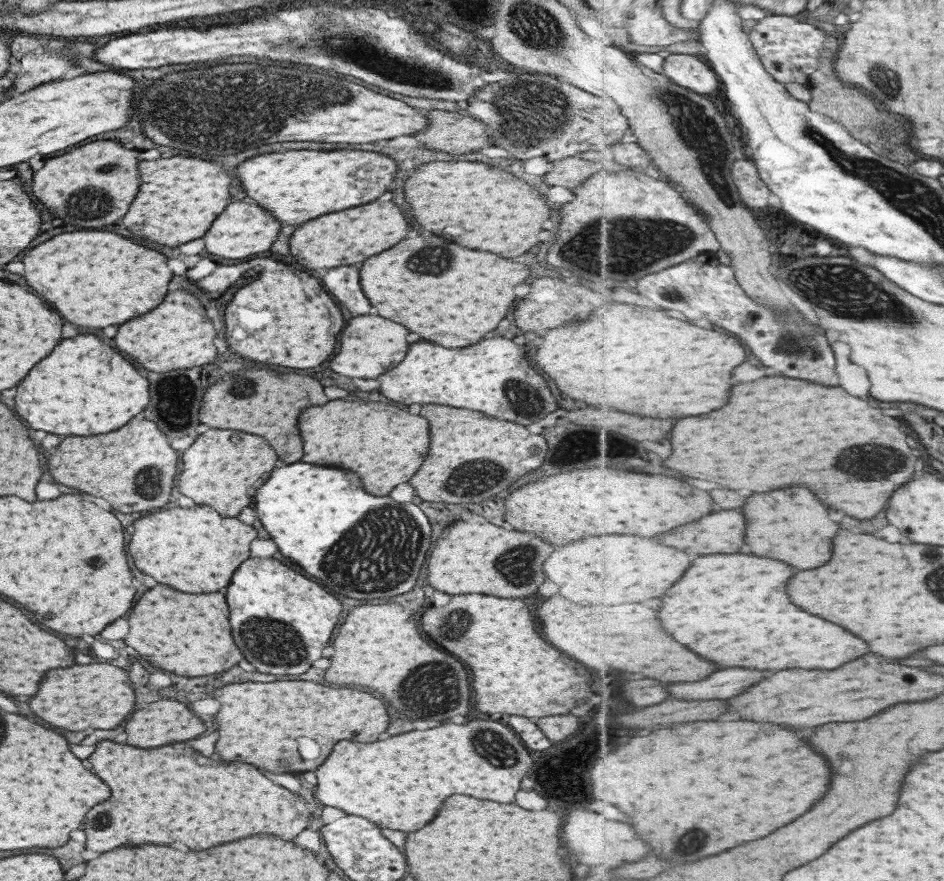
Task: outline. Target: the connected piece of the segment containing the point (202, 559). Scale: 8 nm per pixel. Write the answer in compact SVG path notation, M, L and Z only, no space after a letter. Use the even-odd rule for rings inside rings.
M195 506L195 508L187 508L187 510L171 508L171 510L153 512L149 516L135 520L127 550L129 550L137 570L141 570L143 574L149 574L159 584L171 586L179 592L201 594L201 592L215 592L229 584L233 570L245 558L249 558L249 544L255 536L257 536L257 532L251 526L241 524L237 518L221 518L209 506Z

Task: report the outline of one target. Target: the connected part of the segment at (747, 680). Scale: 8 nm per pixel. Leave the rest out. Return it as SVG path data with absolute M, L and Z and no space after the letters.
M727 668L721 672L715 672L703 682L687 682L687 684L673 684L669 686L669 692L673 698L679 700L727 700L733 698L753 684L761 682L763 678L771 676L769 670L749 670L749 668Z

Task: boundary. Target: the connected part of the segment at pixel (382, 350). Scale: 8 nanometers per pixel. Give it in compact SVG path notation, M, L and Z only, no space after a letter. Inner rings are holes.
M381 316L351 318L339 336L339 350L329 360L329 370L349 378L375 378L399 364L407 352L407 330Z

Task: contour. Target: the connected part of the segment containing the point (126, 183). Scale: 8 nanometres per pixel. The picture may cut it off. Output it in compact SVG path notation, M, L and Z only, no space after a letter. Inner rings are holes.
M99 140L83 144L67 154L45 160L43 168L31 176L31 196L37 198L47 210L61 218L65 224L79 228L115 226L119 218L127 212L131 200L135 198L139 176L137 176L137 152L125 150L117 142ZM123 178L123 196L121 196Z

